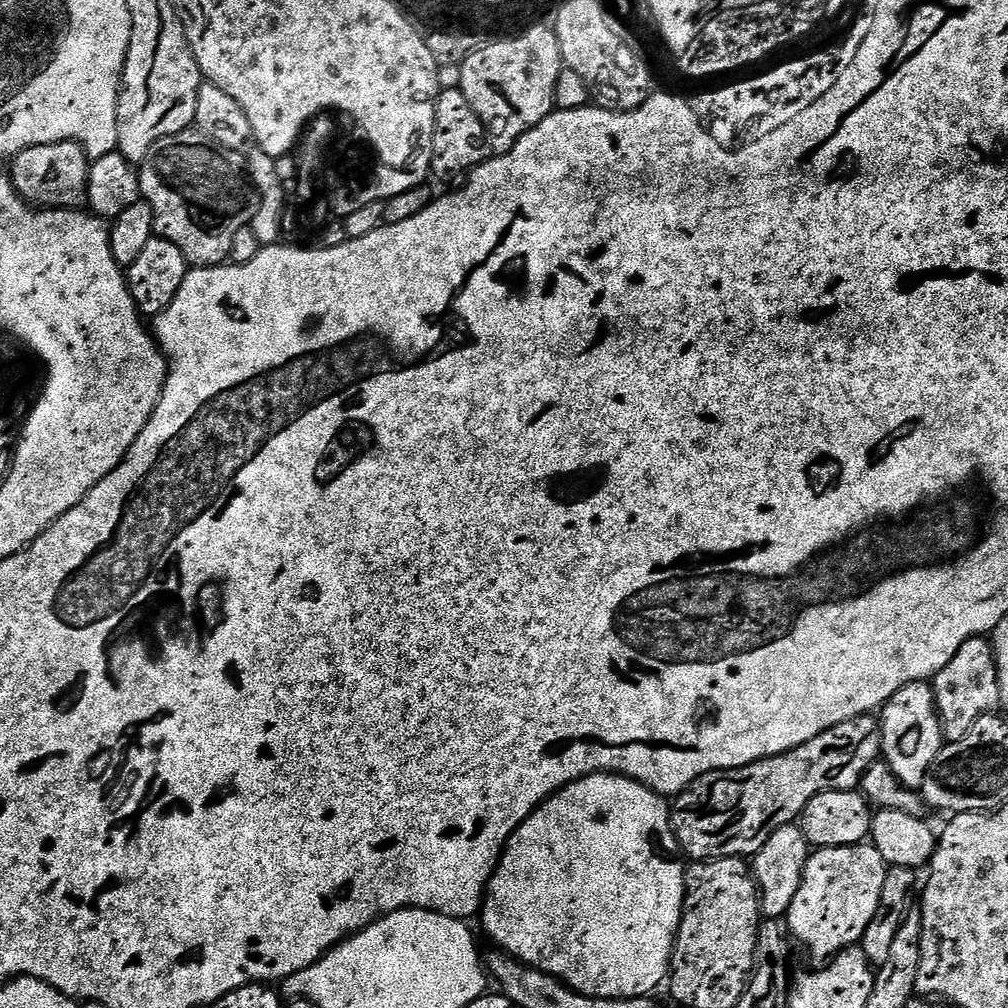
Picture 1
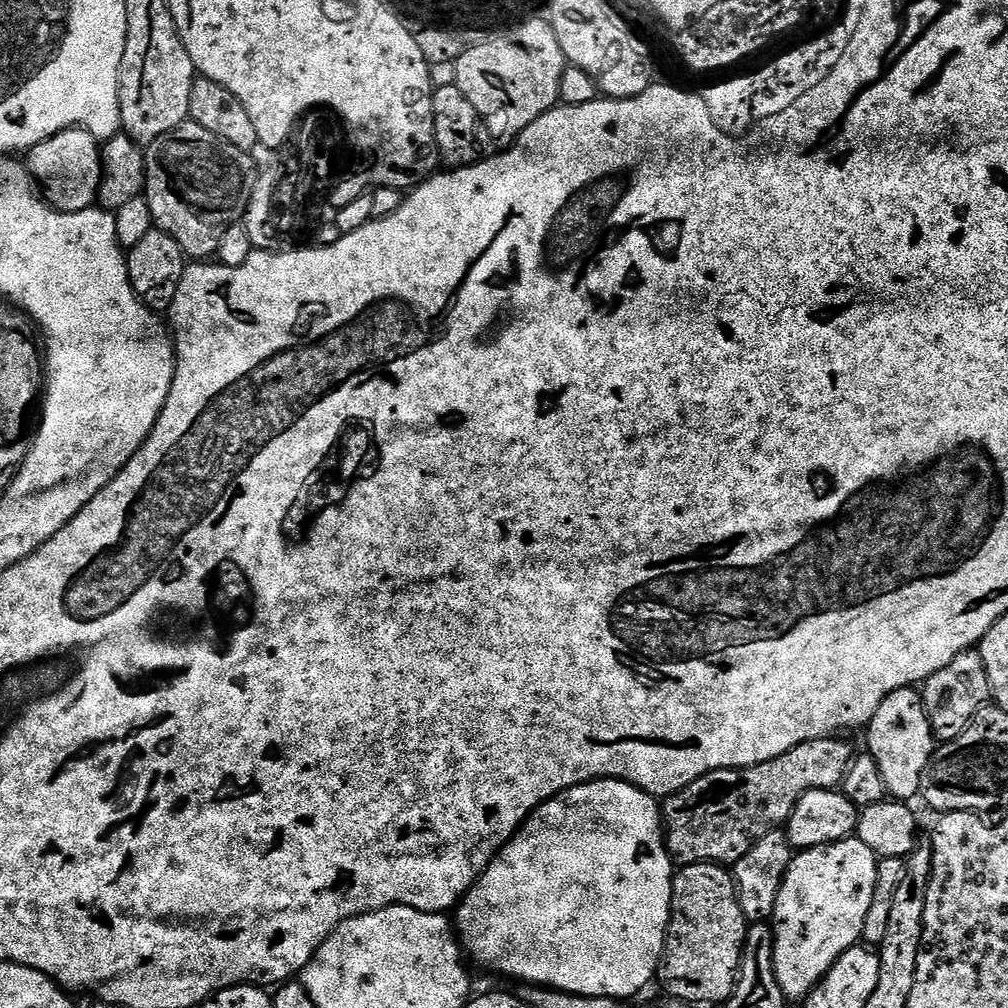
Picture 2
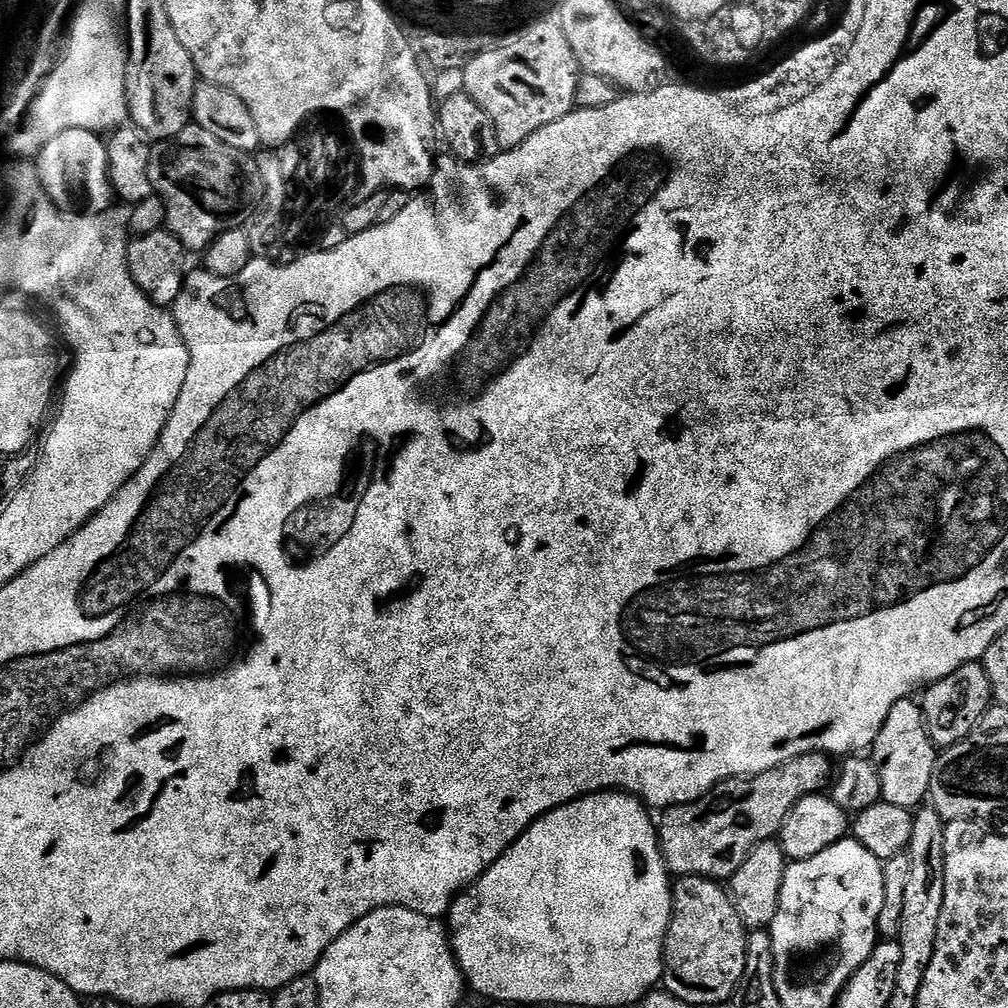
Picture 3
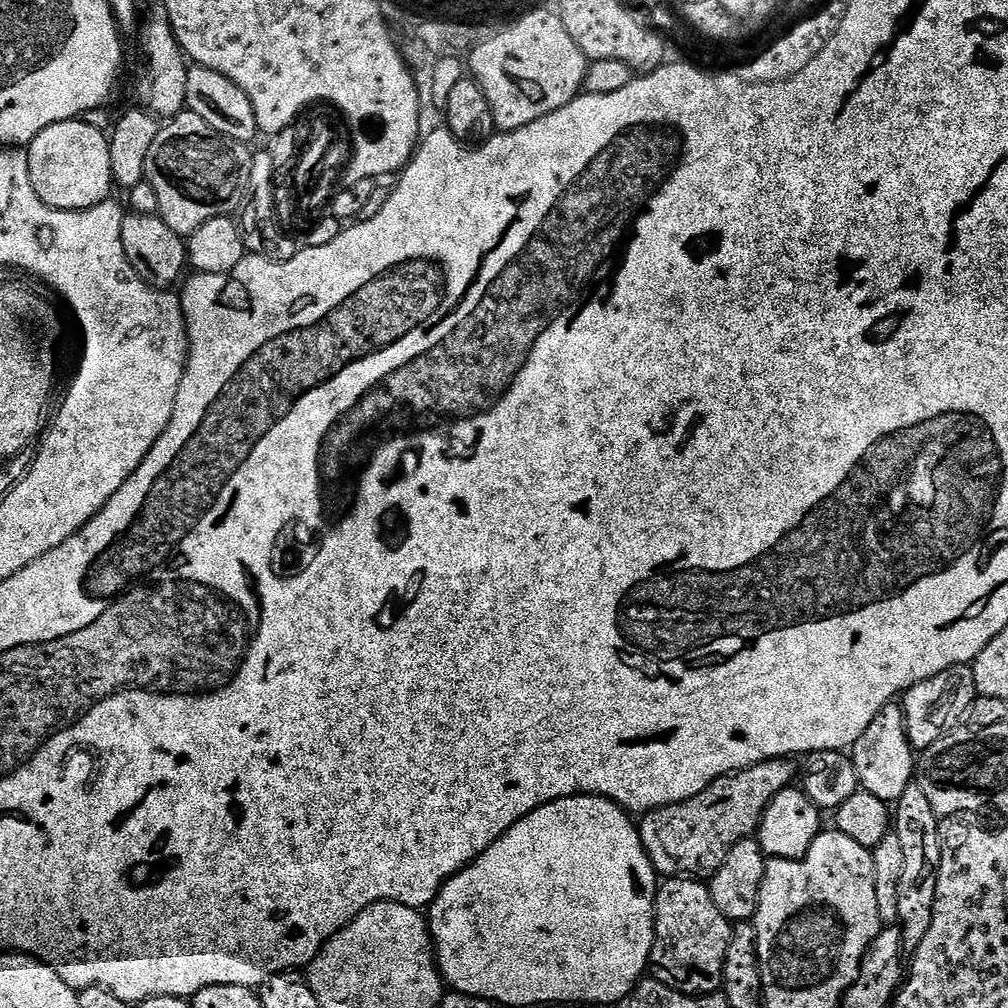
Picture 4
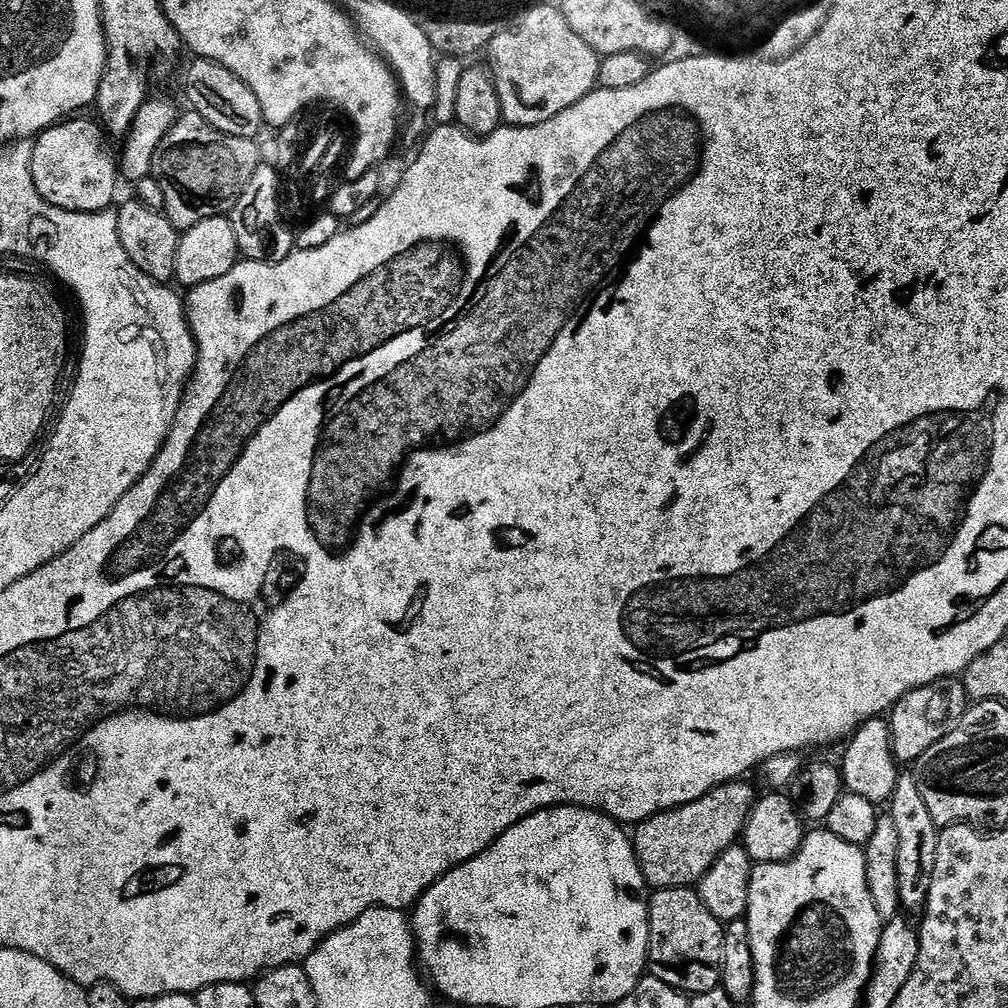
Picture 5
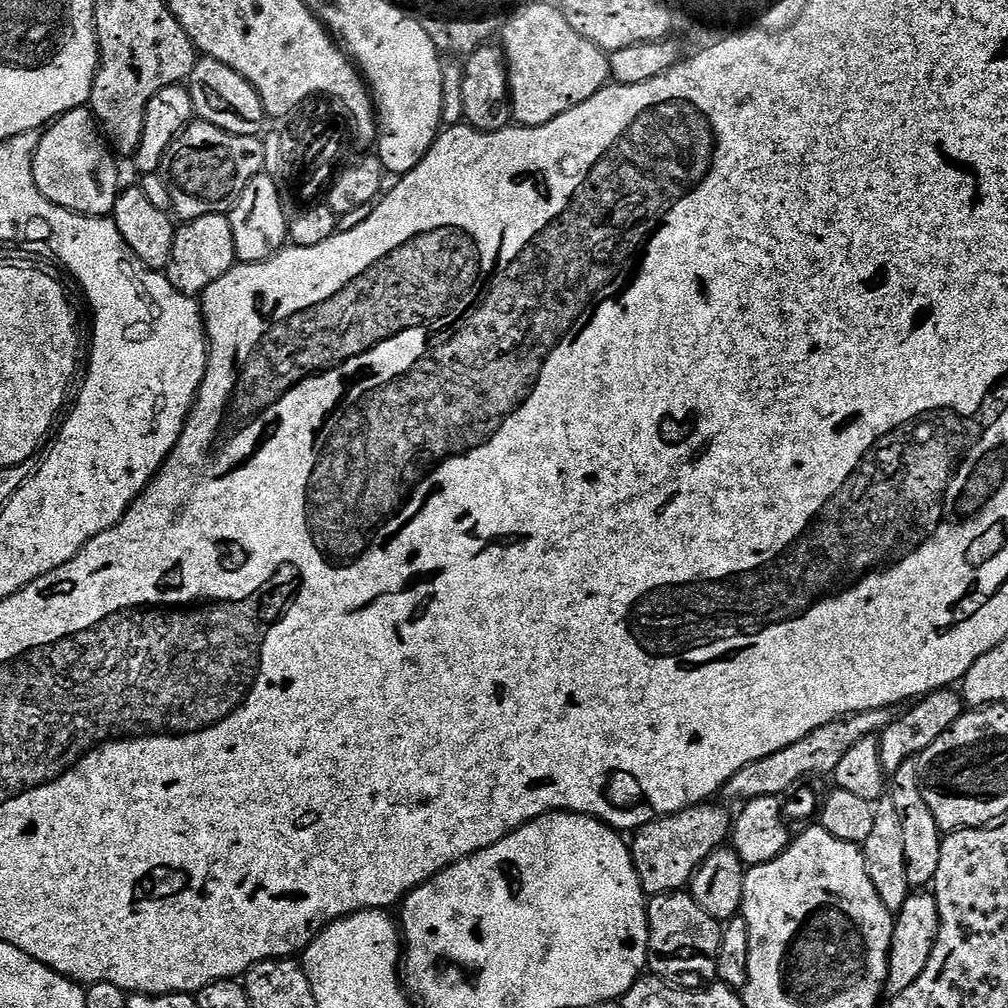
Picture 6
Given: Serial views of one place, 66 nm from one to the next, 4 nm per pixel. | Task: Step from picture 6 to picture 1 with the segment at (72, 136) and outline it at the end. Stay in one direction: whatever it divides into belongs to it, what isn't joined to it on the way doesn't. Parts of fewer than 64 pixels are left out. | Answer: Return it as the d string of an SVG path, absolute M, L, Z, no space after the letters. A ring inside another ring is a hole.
M63 140L57 144L27 148L11 157L10 164L12 184L29 204L43 206L45 209L76 210L85 203L88 195L90 157L76 141Z

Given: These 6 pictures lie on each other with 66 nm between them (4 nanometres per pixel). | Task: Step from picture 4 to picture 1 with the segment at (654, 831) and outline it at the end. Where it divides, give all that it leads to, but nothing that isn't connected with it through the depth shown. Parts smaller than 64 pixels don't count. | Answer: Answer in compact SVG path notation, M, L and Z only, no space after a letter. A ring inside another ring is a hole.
M875 715L855 716L846 722L842 722L838 726L834 726L830 730L826 730L822 734L818 734L818 738L810 738L810 742L802 742L802 746L792 748L789 752L783 752L777 756L767 756L765 760L759 760L753 764L747 764L741 768L727 768L721 772L707 772L699 776L693 784L689 784L687 788L680 791L679 796L675 797L670 804L670 819L672 821L672 833L676 835L676 842L679 851L689 857L692 862L701 860L716 860L719 856L739 856L741 858L751 858L756 855L758 850L762 850L762 846L768 840L768 836L774 830L778 830L782 826L793 823L804 811L804 807L810 802L810 798L814 798L819 792L850 792L857 789L860 785L860 779L864 777L864 771L871 766L876 760L881 759L882 749L880 747L880 726Z

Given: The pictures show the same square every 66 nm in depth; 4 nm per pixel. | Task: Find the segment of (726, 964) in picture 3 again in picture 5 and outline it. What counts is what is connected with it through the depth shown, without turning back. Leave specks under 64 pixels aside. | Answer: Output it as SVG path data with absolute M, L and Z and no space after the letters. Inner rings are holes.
M691 887L661 888L651 893L648 901L648 966L647 971L657 976L666 986L685 994L714 992L721 987L724 966L725 925L702 902L699 891Z

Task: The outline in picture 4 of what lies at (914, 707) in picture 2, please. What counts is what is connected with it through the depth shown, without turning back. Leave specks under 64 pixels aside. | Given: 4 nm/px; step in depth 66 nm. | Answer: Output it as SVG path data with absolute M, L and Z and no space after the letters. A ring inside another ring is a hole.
M899 703L887 704L882 711L866 726L866 734L853 744L850 755L858 770L858 778L863 791L874 794L874 798L895 802L906 794L908 785L913 783L918 772L918 756L908 740L904 728L904 710Z

